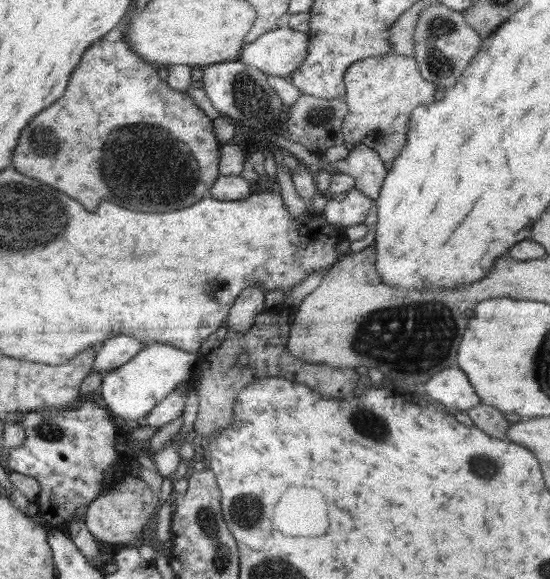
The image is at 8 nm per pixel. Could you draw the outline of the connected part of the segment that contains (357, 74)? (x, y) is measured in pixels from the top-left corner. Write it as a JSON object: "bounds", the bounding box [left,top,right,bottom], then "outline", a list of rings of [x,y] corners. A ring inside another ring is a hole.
{"bounds":[341,54,437,163],"outline":[[[385,54],[351,64],[344,75],[348,114],[341,131],[342,144],[352,150],[357,144],[369,146],[386,163],[393,162],[406,144],[411,112],[420,105],[432,104],[437,85],[425,79],[412,56]]]}

